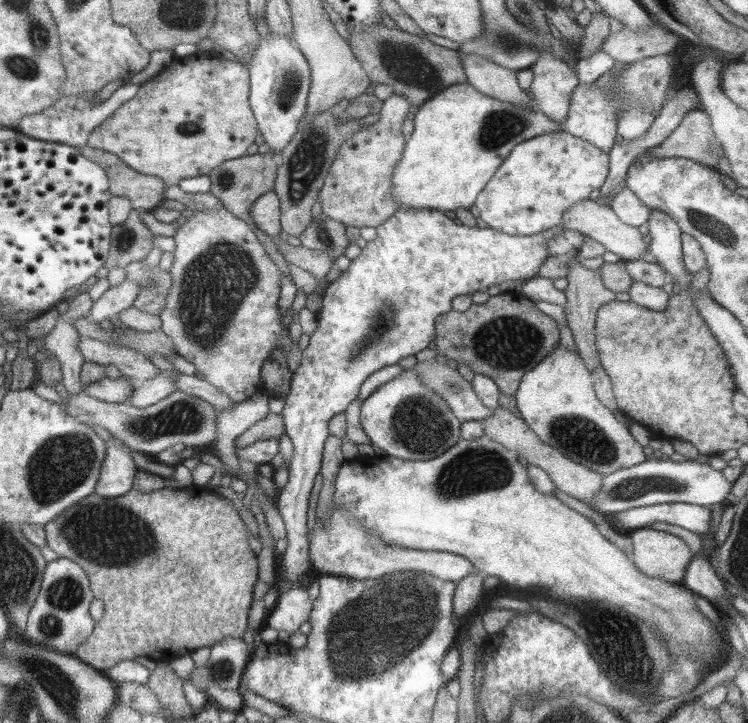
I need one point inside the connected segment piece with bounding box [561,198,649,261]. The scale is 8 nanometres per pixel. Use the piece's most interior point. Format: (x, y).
(597, 220)

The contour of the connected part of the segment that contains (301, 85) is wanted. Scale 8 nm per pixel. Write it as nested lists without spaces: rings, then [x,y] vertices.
[[[269,30],[269,36],[261,36],[255,53],[244,65],[249,70],[249,103],[258,130],[270,146],[269,150],[279,154],[292,140],[301,118],[307,112],[307,98],[312,86],[309,62],[298,47],[292,46],[289,38]]]

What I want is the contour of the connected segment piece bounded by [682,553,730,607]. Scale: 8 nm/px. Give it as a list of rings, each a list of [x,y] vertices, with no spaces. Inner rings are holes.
[[[700,553],[693,557],[687,567],[682,584],[702,598],[706,598],[713,606],[729,596],[727,584],[716,574],[709,560],[709,554]]]

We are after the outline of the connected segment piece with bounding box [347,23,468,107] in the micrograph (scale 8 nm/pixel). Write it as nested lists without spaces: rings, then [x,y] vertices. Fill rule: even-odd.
[[[382,23],[370,25],[369,29],[364,29],[362,33],[353,31],[348,26],[347,29],[350,33],[349,45],[351,46],[352,52],[355,54],[355,57],[361,62],[361,65],[363,66],[364,71],[366,71],[368,78],[370,78],[370,81],[377,83],[378,85],[384,84],[392,86],[392,88],[394,88],[395,94],[397,94],[398,96],[404,95],[408,99],[408,102],[411,102],[411,104],[420,107],[425,100],[428,100],[428,98],[438,94],[442,90],[450,88],[450,86],[454,86],[454,84],[468,84],[468,78],[466,77],[466,73],[464,73],[464,66],[462,66],[462,63],[460,62],[460,51],[458,50],[453,50],[444,46],[440,46],[438,44],[434,44],[434,42],[430,41],[426,37],[421,37],[399,28],[388,28],[388,26],[385,26]]]

